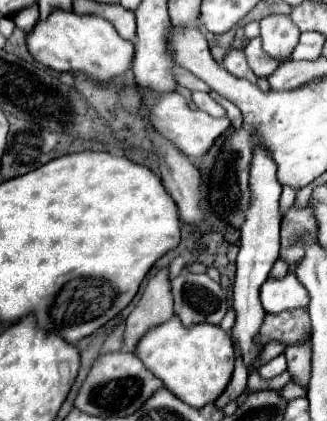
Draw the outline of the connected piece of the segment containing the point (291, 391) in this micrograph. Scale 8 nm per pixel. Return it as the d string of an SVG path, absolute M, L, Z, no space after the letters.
M290 381L290 383L286 383L284 385L284 389L280 391L282 393L282 397L286 399L286 401L290 401L290 399L294 399L294 397L302 397L302 395L306 395L306 387L302 387L300 383L294 383L294 381Z

